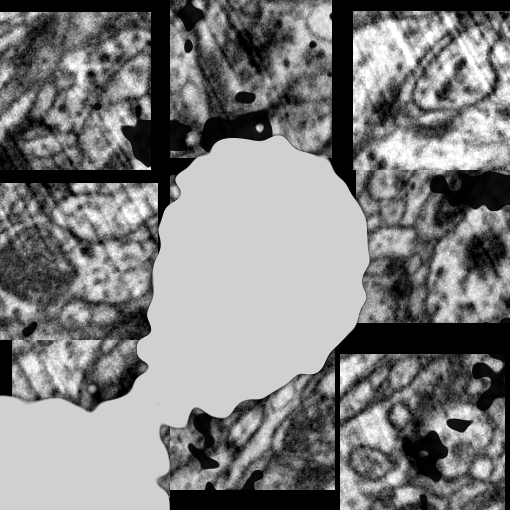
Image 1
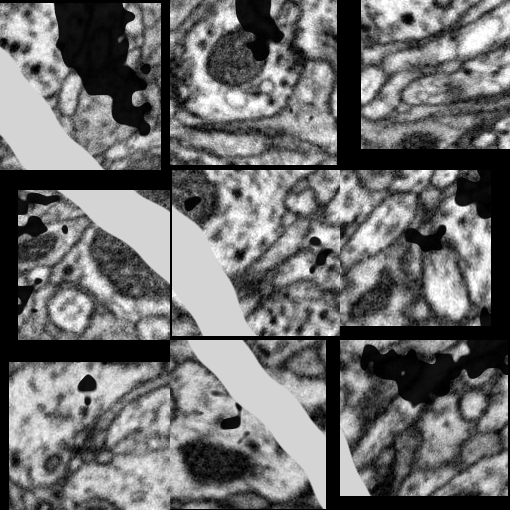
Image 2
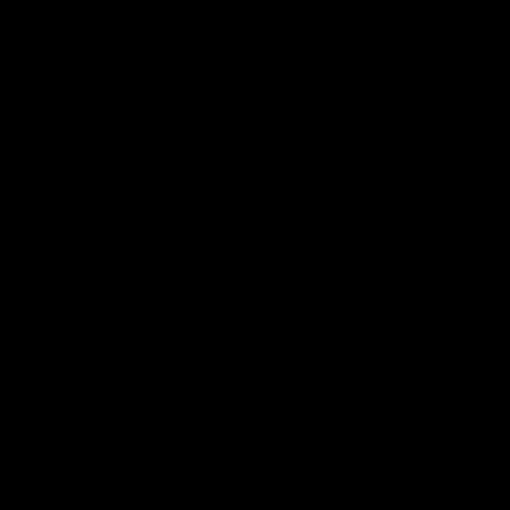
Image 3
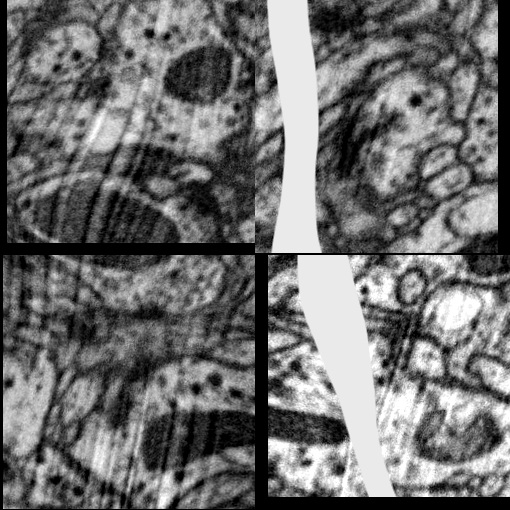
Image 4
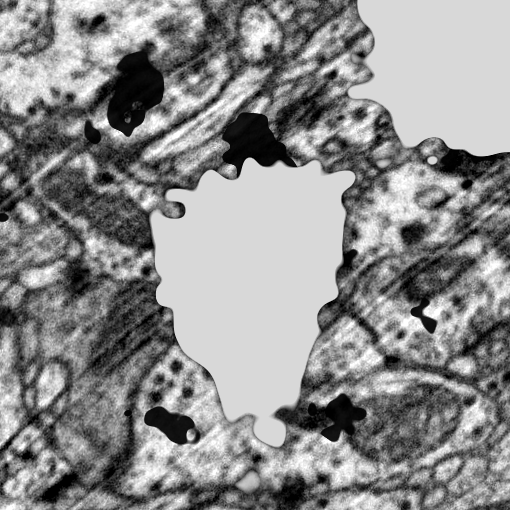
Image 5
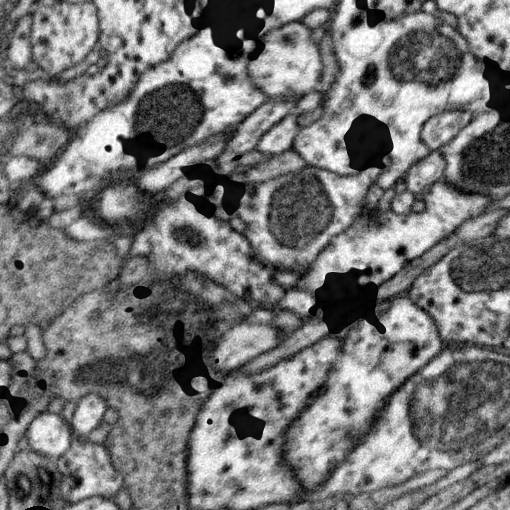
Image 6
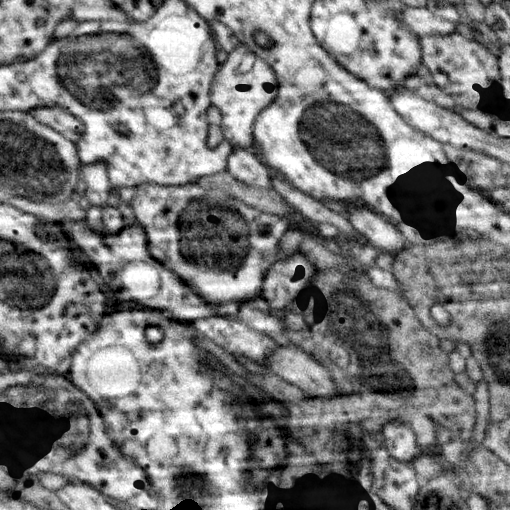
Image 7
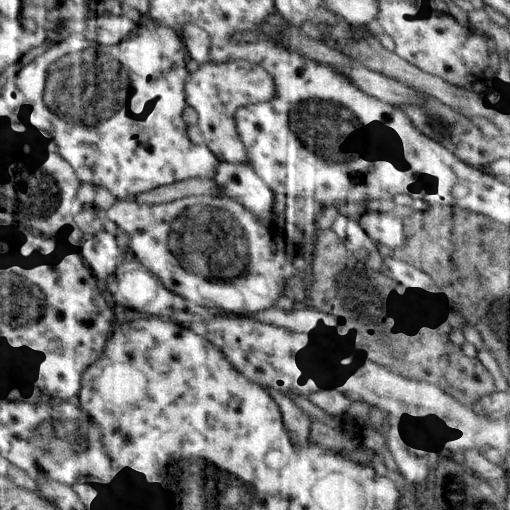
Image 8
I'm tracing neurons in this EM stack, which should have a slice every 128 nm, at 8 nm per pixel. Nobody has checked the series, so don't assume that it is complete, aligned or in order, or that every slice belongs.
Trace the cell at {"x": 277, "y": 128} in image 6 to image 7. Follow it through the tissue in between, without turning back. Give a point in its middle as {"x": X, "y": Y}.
{"x": 248, "y": 171}

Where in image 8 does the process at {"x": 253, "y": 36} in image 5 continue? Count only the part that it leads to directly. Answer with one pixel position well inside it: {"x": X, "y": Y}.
{"x": 214, "y": 92}

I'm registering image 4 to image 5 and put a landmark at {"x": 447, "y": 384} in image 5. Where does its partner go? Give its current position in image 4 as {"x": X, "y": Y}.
{"x": 497, "y": 400}

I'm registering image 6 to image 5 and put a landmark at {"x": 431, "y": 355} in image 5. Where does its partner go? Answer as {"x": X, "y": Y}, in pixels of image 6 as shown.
{"x": 488, "y": 332}

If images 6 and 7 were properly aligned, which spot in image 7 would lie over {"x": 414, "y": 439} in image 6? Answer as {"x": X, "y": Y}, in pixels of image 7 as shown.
{"x": 90, "y": 452}

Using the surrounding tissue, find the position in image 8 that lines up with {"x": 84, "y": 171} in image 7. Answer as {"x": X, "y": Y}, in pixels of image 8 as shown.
{"x": 71, "y": 189}

